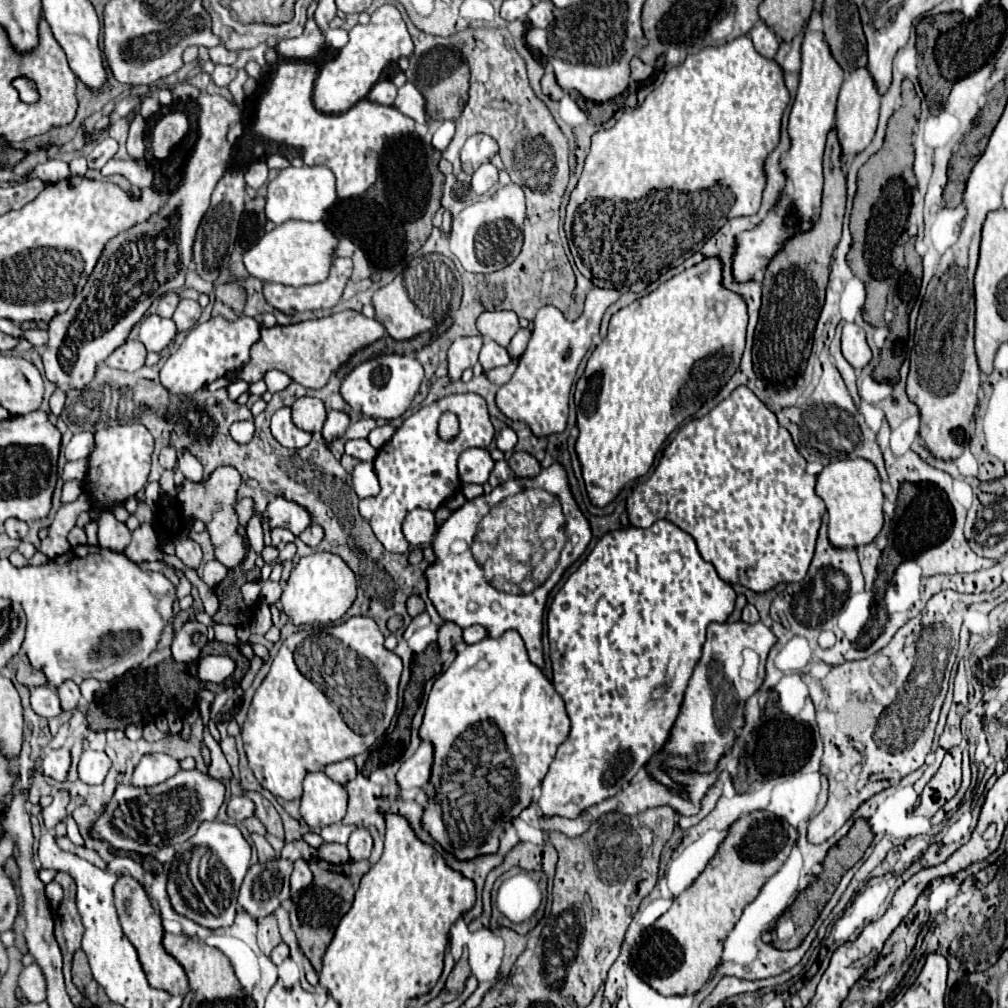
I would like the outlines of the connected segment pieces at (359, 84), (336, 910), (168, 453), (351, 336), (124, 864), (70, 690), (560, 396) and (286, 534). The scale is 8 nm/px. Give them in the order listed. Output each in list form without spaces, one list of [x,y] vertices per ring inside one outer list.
[[[392,4],[380,6],[366,26],[356,24],[348,34],[350,42],[338,52],[334,60],[322,66],[314,84],[314,106],[326,114],[340,114],[352,108],[358,100],[366,98],[370,88],[378,82],[386,64],[414,52],[414,44],[406,30],[406,24]]]
[[[312,858],[308,862],[314,880],[308,888],[292,894],[292,902],[294,906],[290,908],[290,922],[292,928],[298,936],[298,944],[302,948],[302,952],[306,954],[306,958],[310,960],[310,964],[314,966],[316,972],[322,970],[322,956],[328,948],[328,944],[332,942],[334,930],[338,926],[338,922],[344,918],[344,914],[350,910],[352,900],[354,900],[354,882],[352,882],[352,870],[354,870],[354,862],[348,864],[328,864],[326,860],[320,858]]]
[[[164,448],[160,452],[160,464],[166,468],[166,470],[172,470],[176,466],[176,450],[174,448]]]
[[[344,310],[328,318],[306,320],[294,326],[274,326],[270,330],[262,328],[260,334],[262,338],[252,346],[250,362],[238,372],[244,382],[258,382],[268,370],[276,368],[306,388],[322,388],[326,386],[330,374],[336,372],[356,350],[382,338],[384,326],[360,312]]]
[[[116,856],[110,864],[108,864],[110,870],[116,870],[120,874],[130,874],[134,880],[138,880],[142,886],[144,886],[144,870],[138,862],[134,862],[132,858],[122,858],[122,856]]]
[[[66,680],[58,688],[58,696],[60,696],[60,704],[62,704],[64,710],[74,710],[78,706],[78,702],[80,702],[80,688],[72,680]]]
[[[594,286],[586,296],[586,306],[576,322],[568,322],[562,312],[554,306],[544,306],[534,318],[534,332],[526,354],[518,361],[514,376],[508,384],[500,386],[496,404],[512,420],[526,422],[536,436],[548,436],[562,432],[568,420],[568,400],[576,378],[578,364],[586,356],[592,336],[600,330],[600,320],[606,308],[620,298],[614,288]]]
[[[276,528],[276,530],[272,530],[272,546],[274,548],[278,548],[278,550],[282,550],[288,542],[294,542],[294,534],[290,532],[290,530],[286,530],[286,528]]]

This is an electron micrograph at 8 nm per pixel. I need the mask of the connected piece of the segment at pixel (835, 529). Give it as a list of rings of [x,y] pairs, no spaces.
[[[846,458],[838,460],[834,464],[824,466],[824,470],[818,474],[816,482],[816,494],[824,500],[828,510],[828,540],[836,548],[846,546],[862,546],[870,544],[876,534],[882,530],[884,516],[882,516],[882,490],[880,490],[880,478],[876,468],[864,460],[864,458]]]

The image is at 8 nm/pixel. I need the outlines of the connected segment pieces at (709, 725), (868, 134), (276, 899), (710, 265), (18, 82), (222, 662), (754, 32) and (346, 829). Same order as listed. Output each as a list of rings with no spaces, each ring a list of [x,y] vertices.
[[[742,620],[734,624],[712,622],[708,626],[702,658],[698,660],[694,674],[690,678],[690,684],[686,688],[684,704],[672,728],[668,746],[658,756],[658,762],[648,768],[656,780],[680,790],[680,786],[674,784],[662,770],[664,762],[680,770],[694,768],[698,772],[712,772],[716,768],[724,750],[732,746],[736,738],[736,730],[742,728],[744,724],[746,700],[764,682],[758,676],[764,674],[766,656],[774,644],[776,644],[776,636],[762,622],[754,622],[754,624],[748,624]]]
[[[856,68],[850,72],[850,76],[844,80],[840,96],[838,96],[838,110],[836,110],[836,128],[838,128],[838,140],[842,144],[842,162],[848,164],[848,158],[864,150],[870,140],[874,138],[876,124],[878,124],[878,110],[880,110],[880,92],[874,84],[874,78],[870,76],[868,68]]]
[[[270,860],[252,866],[240,890],[240,906],[254,918],[272,914],[278,904],[290,896],[290,872],[292,862],[288,860]]]
[[[716,256],[676,274],[610,318],[606,344],[598,344],[590,354],[586,372],[574,392],[580,428],[576,452],[592,504],[606,506],[626,482],[644,476],[666,438],[722,390],[738,370],[746,344],[746,326],[748,304],[722,284],[722,262]]]
[[[16,78],[14,80],[14,88],[18,90],[20,94],[20,100],[26,102],[26,104],[32,104],[38,100],[38,92],[36,92],[36,84],[28,78]]]
[[[204,656],[198,664],[198,678],[204,682],[222,682],[234,674],[236,664],[228,656]]]
[[[760,24],[760,26],[756,26],[756,28],[750,30],[750,36],[752,36],[752,42],[754,42],[756,50],[762,56],[766,56],[766,58],[774,58],[776,56],[778,46],[780,46],[780,40],[772,32],[772,28],[768,28],[766,24]]]
[[[332,824],[332,826],[322,828],[320,836],[322,836],[322,840],[324,840],[324,842],[340,842],[340,844],[346,844],[352,832],[354,832],[354,826],[346,826],[346,824]]]

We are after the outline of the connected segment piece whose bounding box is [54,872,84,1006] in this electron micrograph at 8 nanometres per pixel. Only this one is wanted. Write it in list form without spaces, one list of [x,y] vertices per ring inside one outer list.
[[[58,872],[54,878],[56,884],[62,886],[64,896],[62,902],[58,904],[58,908],[54,910],[54,926],[56,926],[56,940],[64,958],[64,978],[66,978],[66,990],[70,1000],[78,1006],[80,1002],[84,1002],[84,996],[78,992],[78,988],[72,982],[71,966],[74,952],[80,948],[80,940],[82,940],[82,922],[74,904],[74,880],[64,874]]]

